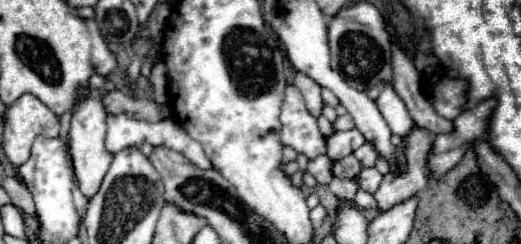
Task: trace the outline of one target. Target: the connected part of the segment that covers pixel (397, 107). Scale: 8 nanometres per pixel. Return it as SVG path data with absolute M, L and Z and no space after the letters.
M382 83L382 85L384 85L384 89L382 89L380 97L376 99L376 105L378 105L382 117L386 119L388 127L390 127L390 133L406 137L414 121L412 121L408 109L406 109L404 101L394 91L394 87L390 83Z

